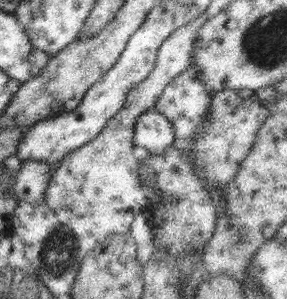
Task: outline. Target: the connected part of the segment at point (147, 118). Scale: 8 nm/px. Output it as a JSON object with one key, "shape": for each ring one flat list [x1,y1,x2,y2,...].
{"shape":[[154,108,138,116,134,124,134,144,146,148,150,153,166,152,175,141,174,127,170,121]]}

